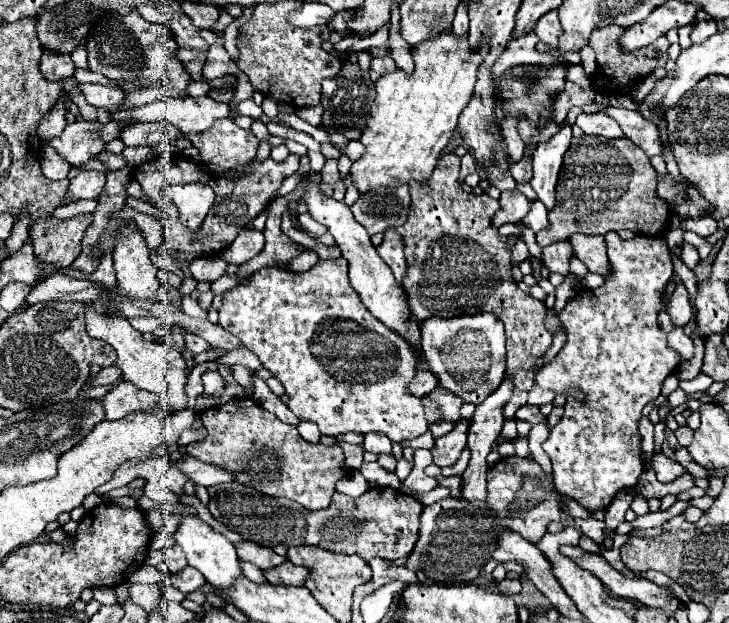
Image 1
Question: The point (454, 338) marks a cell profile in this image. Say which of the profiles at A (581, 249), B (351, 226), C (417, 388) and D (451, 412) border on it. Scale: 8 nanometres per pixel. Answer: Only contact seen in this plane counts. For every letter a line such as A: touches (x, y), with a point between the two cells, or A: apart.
A: apart
B: touches (421, 348)
C: touches (433, 375)
D: touches (452, 392)

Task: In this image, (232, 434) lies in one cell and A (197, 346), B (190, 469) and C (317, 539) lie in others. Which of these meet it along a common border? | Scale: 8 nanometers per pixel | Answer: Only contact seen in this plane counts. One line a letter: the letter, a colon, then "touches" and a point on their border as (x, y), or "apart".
A: apart
B: touches (212, 463)
C: touches (285, 497)

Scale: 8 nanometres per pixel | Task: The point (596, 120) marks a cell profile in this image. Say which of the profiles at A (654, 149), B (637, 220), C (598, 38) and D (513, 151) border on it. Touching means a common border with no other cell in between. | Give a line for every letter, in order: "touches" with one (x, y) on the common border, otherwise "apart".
A: touches (616, 121)
B: touches (603, 136)
C: apart
D: apart

